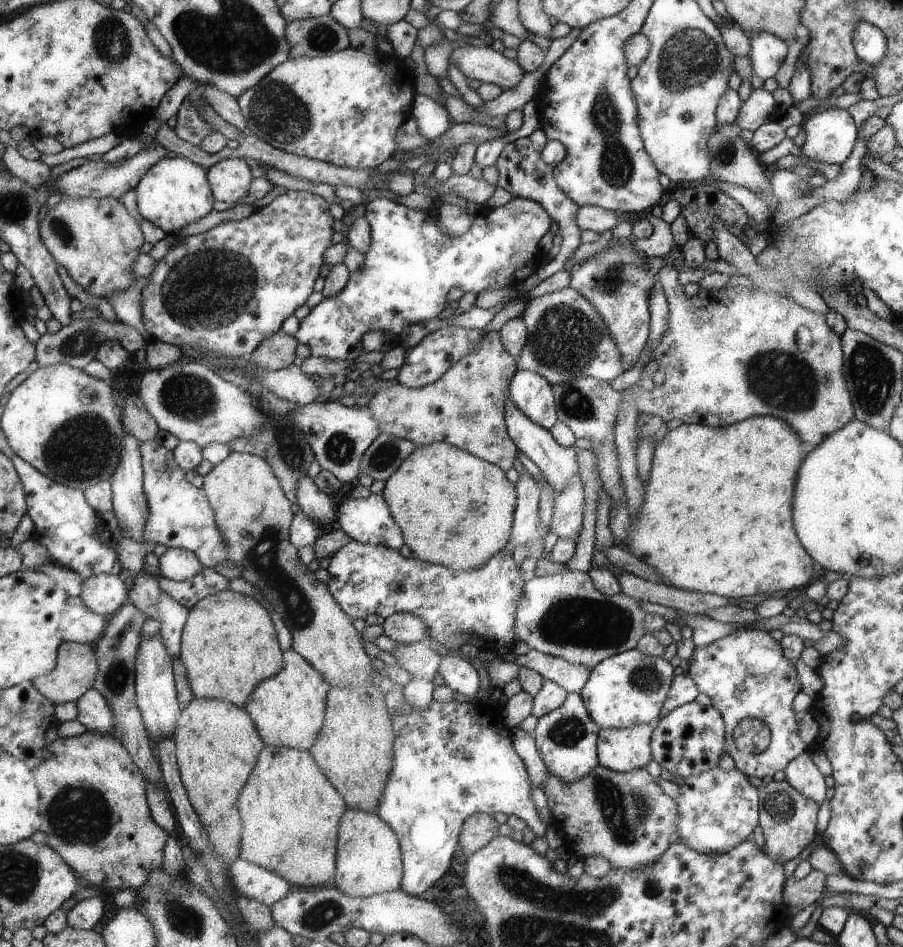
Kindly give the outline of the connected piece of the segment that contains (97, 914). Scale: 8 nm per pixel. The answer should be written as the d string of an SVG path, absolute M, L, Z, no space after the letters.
M102 895L83 899L68 912L68 924L79 930L92 931L99 926L99 922L103 922L107 912L105 908Z

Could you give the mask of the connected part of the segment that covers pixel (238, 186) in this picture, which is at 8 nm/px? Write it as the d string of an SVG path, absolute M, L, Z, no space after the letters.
M223 159L207 169L208 179L216 200L235 205L250 194L256 178L247 160Z

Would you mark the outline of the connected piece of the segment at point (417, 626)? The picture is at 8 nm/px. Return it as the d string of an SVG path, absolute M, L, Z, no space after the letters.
M397 613L383 619L381 623L383 628L382 634L399 645L408 645L416 643L426 636L423 622L407 613Z

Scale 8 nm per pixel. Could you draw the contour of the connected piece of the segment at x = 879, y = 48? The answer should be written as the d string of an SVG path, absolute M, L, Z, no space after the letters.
M859 21L852 32L855 54L868 65L874 65L885 54L885 35L875 25Z

